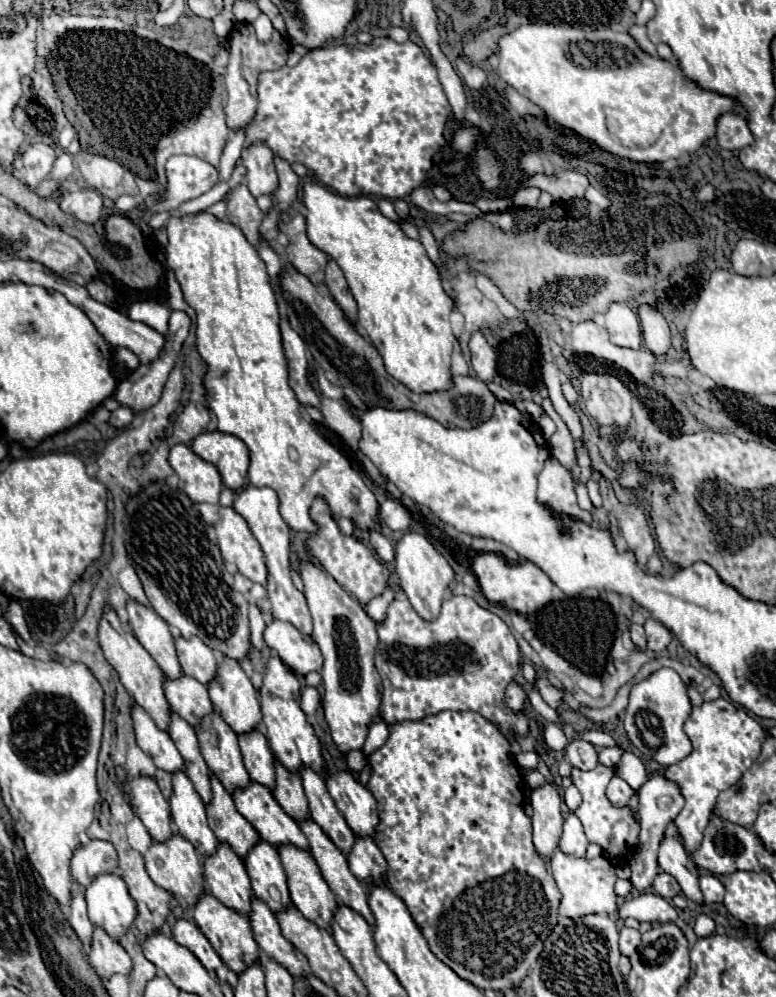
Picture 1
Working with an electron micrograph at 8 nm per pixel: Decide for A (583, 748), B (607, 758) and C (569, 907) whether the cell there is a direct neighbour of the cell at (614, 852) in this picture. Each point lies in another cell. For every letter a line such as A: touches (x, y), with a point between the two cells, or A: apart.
A: touches (584, 769)
B: touches (606, 765)
C: touches (608, 860)

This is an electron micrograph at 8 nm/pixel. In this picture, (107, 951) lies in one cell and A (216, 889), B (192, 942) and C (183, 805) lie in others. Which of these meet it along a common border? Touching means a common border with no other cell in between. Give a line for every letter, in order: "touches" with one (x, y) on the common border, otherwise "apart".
A: apart
B: apart
C: apart

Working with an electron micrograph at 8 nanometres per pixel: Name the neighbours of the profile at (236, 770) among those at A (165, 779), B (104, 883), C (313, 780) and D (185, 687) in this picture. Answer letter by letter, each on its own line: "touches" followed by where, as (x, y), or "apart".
A: apart
B: apart
C: apart
D: touches (203, 718)

